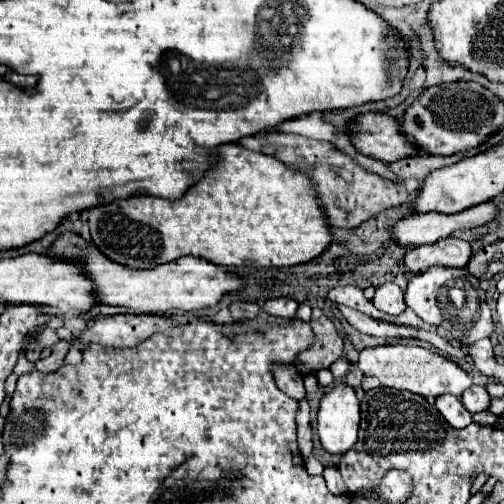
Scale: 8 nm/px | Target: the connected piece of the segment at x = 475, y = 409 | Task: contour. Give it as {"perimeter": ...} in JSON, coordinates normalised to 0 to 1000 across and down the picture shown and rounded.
{"perimeter":[[[937,764],[933,772],[921,776],[917,784],[917,804],[933,815],[933,819],[952,819],[964,815],[972,800],[972,784],[964,776],[960,764]]]}

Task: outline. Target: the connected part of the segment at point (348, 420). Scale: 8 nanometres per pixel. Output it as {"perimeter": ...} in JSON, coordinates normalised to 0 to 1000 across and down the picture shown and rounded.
{"perimeter":[[[667,764],[643,780],[631,812],[631,867],[647,895],[683,899],[702,887],[714,843],[714,800],[698,768]]]}

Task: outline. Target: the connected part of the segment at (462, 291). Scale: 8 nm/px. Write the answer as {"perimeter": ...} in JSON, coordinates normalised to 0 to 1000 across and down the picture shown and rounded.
{"perimeter":[[[857,530],[845,542],[821,546],[810,558],[802,597],[806,609],[817,613],[837,637],[881,653],[905,688],[940,685],[944,677],[972,669],[980,657],[976,621],[960,593],[960,577],[952,573],[952,558],[929,546],[925,534]]]}

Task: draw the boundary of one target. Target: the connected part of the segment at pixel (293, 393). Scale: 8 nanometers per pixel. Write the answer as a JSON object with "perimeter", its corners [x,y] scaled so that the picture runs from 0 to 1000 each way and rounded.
{"perimeter":[[[548,720],[548,724],[540,724],[540,740],[544,740],[544,756],[548,756],[552,772],[563,776],[571,788],[579,788],[587,796],[599,796],[607,788],[599,744],[591,740],[591,732],[583,724]]]}

